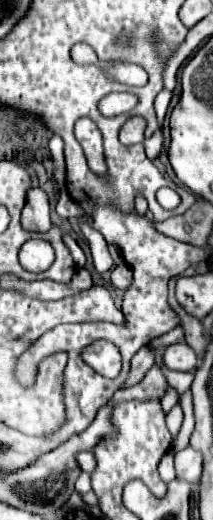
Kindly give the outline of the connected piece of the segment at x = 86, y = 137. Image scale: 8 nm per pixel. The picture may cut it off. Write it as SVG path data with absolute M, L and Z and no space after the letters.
M88 117L78 119L74 125L74 134L86 153L88 167L92 169L92 173L106 177L108 171L106 171L104 153L102 153L102 135L100 135L100 129L96 127L96 123Z

